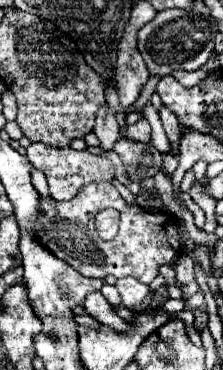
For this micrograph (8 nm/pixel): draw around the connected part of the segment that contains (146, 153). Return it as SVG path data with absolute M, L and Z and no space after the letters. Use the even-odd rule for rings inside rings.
M121 138L115 142L113 150L119 154L125 172L133 182L141 182L143 178L155 176L161 170L161 154L149 142L143 144L131 138Z

